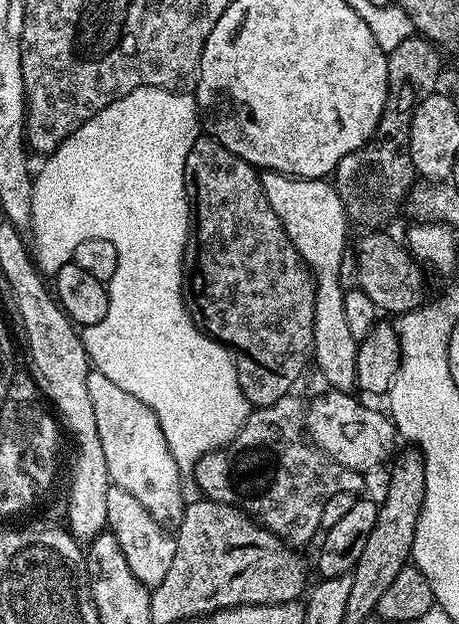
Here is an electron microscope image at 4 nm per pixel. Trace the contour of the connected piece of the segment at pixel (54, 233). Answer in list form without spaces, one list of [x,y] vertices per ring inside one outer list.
[[[171,87],[139,88],[98,110],[94,118],[90,118],[74,134],[70,134],[51,152],[48,160],[35,173],[32,181],[32,226],[30,229],[30,251],[36,267],[41,273],[54,274],[62,266],[73,263],[75,247],[86,239],[102,238],[109,241],[117,250],[117,270],[107,282],[108,302],[107,312],[98,324],[85,325],[82,330],[84,349],[88,351],[91,367],[95,371],[106,374],[114,386],[122,386],[126,394],[134,394],[138,402],[142,402],[158,418],[158,426],[162,426],[162,434],[166,438],[166,446],[170,446],[170,454],[174,454],[174,462],[181,474],[192,474],[196,471],[196,463],[204,455],[215,448],[224,448],[242,430],[248,420],[250,405],[246,394],[242,394],[242,386],[238,386],[238,370],[233,353],[225,348],[219,340],[213,340],[207,332],[198,328],[192,320],[188,307],[184,305],[184,248],[188,245],[190,231],[190,201],[188,188],[184,185],[184,167],[186,154],[190,154],[190,146],[194,146],[196,137],[201,135],[202,121],[196,107],[195,95],[188,96],[184,90],[173,90]]]

